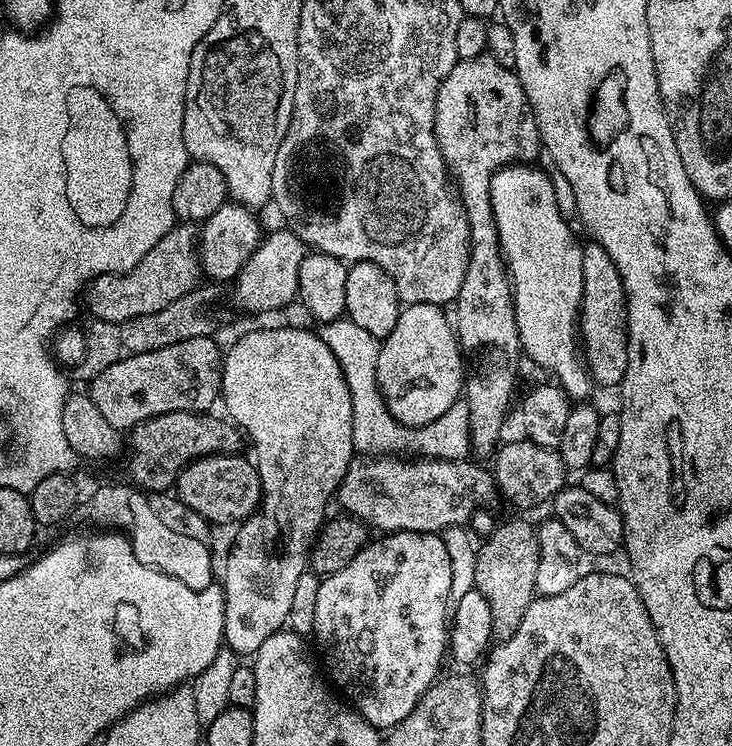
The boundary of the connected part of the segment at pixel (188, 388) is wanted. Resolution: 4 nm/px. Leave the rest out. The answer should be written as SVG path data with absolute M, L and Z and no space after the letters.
M212 336L186 338L182 342L174 342L162 350L150 350L146 354L134 354L125 360L114 362L101 368L91 377L92 389L90 395L94 406L102 413L102 418L110 422L110 426L121 430L131 430L137 424L144 424L150 418L170 414L171 412L207 413L212 403L222 396L220 383L224 377L224 362L222 348L215 344Z

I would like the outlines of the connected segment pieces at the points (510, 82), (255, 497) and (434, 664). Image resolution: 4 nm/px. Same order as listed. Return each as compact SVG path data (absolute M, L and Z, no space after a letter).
M487 54L478 58L457 60L450 74L446 74L438 92L434 130L440 153L450 169L454 187L460 201L464 203L468 224L472 227L466 278L462 280L462 290L458 290L454 301L454 327L461 349L470 357L471 367L472 364L476 367L473 372L471 369L462 393L462 399L467 402L470 410L471 451L480 456L491 457L502 444L500 435L504 432L504 419L508 416L508 407L511 406L512 395L516 392L516 375L520 372L522 349L518 338L518 322L514 314L512 280L508 277L507 263L500 255L500 239L492 217L490 182L499 168L535 161L535 156L542 152L540 131L530 102L526 98L526 90L522 90L522 82L515 71L502 66Z
M217 452L215 456L203 456L189 462L176 476L174 495L181 500L190 510L194 510L209 525L232 524L239 525L241 522L253 516L260 504L260 475L256 473L256 465L251 459L248 460L244 454L233 454L230 452Z
M389 532L379 538L381 540L373 539L365 544L363 550L352 559L350 566L321 579L318 586L318 603L314 609L312 636L317 646L320 647L321 654L324 655L325 665L323 664L323 667L326 672L326 667L328 667L327 675L330 680L330 675L332 675L333 680L331 683L343 693L347 703L355 708L366 722L370 722L370 726L374 726L377 730L391 730L398 722L402 722L402 718L406 718L406 714L410 714L410 710L414 710L414 706L418 706L422 694L426 694L426 690L431 684L435 684L441 675L440 663L443 662L444 656L446 660L446 653L449 651L450 557L446 554L443 535L434 532Z

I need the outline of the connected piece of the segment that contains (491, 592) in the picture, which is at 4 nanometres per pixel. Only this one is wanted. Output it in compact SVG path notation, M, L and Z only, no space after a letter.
M508 520L497 523L496 529L483 537L478 550L478 567L474 569L474 582L494 614L493 637L497 641L510 638L526 614L526 606L536 596L534 574L538 574L537 525L528 520Z

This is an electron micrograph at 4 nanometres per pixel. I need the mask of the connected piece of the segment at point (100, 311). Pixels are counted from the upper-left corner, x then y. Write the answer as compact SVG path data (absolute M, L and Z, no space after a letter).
M180 222L173 225L130 271L100 275L89 281L84 299L93 319L124 322L164 309L197 287L197 278L200 278L198 230L193 223Z

